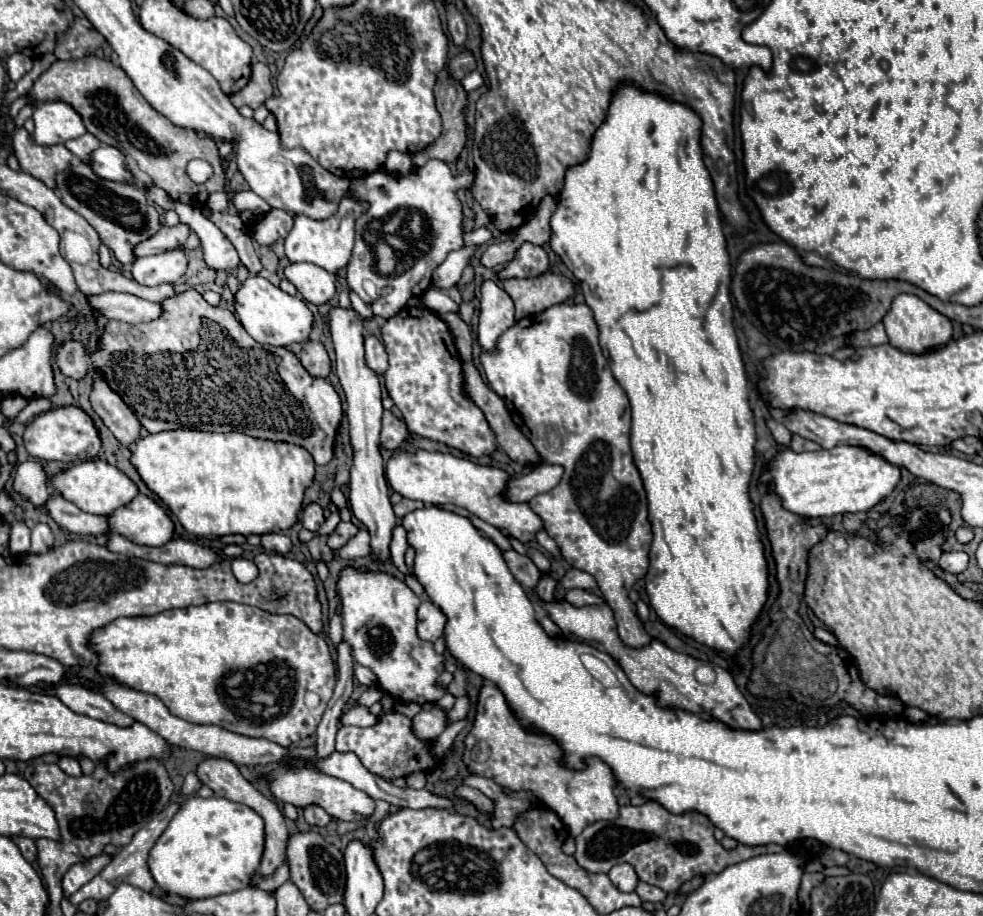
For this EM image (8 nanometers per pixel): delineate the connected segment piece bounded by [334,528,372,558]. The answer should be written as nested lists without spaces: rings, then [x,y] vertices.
[[[360,528],[360,532],[358,532],[356,536],[352,536],[352,538],[348,540],[348,544],[342,546],[342,548],[338,548],[334,554],[340,556],[340,558],[358,558],[358,556],[368,556],[368,554],[372,554],[368,530],[366,530],[366,528]]]

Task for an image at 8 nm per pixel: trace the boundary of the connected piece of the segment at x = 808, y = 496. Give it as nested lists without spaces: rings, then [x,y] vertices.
[[[836,446],[832,450],[802,452],[782,450],[774,456],[770,468],[762,474],[762,482],[774,482],[776,494],[784,498],[784,508],[808,518],[826,518],[844,512],[866,512],[882,498],[892,494],[900,482],[900,468],[880,454],[872,454],[862,446]]]

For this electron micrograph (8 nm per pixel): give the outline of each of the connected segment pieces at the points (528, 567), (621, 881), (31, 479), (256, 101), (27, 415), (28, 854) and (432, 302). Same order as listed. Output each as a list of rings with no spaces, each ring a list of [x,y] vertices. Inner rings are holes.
[[[506,550],[502,552],[504,554],[504,560],[512,572],[512,576],[526,588],[526,590],[532,590],[536,588],[538,580],[540,580],[540,570],[536,568],[536,564],[524,556],[524,554],[518,554],[516,550]]]
[[[618,864],[608,872],[612,884],[620,890],[620,892],[632,892],[638,884],[638,876],[634,872],[634,868],[630,864]]]
[[[34,460],[18,464],[16,472],[14,472],[12,490],[16,494],[20,494],[24,500],[28,500],[30,504],[42,506],[50,496],[48,494],[48,486],[46,486],[44,468]]]
[[[252,64],[252,76],[248,80],[248,84],[230,96],[232,104],[236,104],[236,108],[248,104],[250,108],[258,108],[262,102],[266,102],[268,98],[272,98],[272,82],[270,82],[270,70],[266,64]]]
[[[36,398],[36,400],[30,400],[28,406],[18,414],[16,422],[20,422],[20,424],[28,424],[28,422],[32,422],[38,414],[48,412],[50,408],[54,408],[54,404],[52,404],[48,398]]]
[[[12,838],[12,840],[18,844],[20,852],[24,854],[24,858],[26,858],[28,862],[34,862],[34,860],[36,860],[38,850],[36,850],[36,842],[34,842],[34,840],[30,840],[30,838]]]
[[[436,288],[426,290],[426,292],[420,296],[420,302],[422,302],[426,308],[430,308],[430,310],[434,310],[434,312],[438,312],[438,314],[458,312],[458,304],[456,304],[454,300],[450,300],[444,292],[436,290]]]

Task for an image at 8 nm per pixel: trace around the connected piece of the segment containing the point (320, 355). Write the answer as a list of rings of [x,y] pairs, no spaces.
[[[306,342],[298,358],[310,376],[326,378],[330,374],[330,358],[320,342]]]

